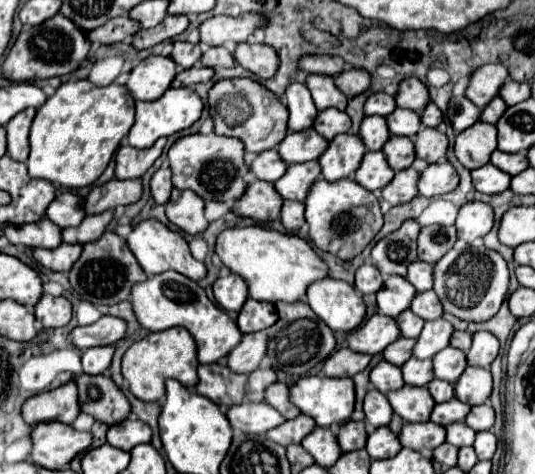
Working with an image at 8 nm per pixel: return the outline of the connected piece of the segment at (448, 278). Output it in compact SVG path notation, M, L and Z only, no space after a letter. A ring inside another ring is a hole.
M464 247L460 249L450 249L436 265L434 265L434 293L438 293L438 299L442 301L444 313L450 313L462 321L486 321L494 317L502 305L502 301L508 295L508 283L510 283L510 273L506 267L506 261L502 255L488 247Z

